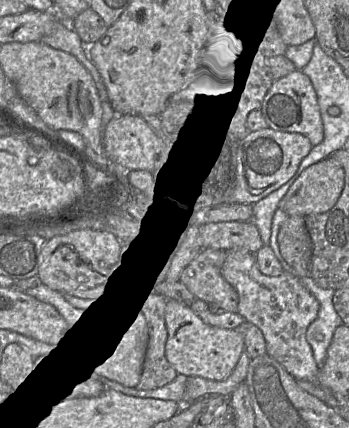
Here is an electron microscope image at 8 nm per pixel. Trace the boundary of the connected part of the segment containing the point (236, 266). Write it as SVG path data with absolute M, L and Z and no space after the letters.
M242 251L227 253L221 274L237 291L237 313L262 332L266 353L297 381L316 382L319 368L307 342L306 331L318 316L319 302L301 284L300 278L285 271L276 277L266 276L258 269L256 255Z

